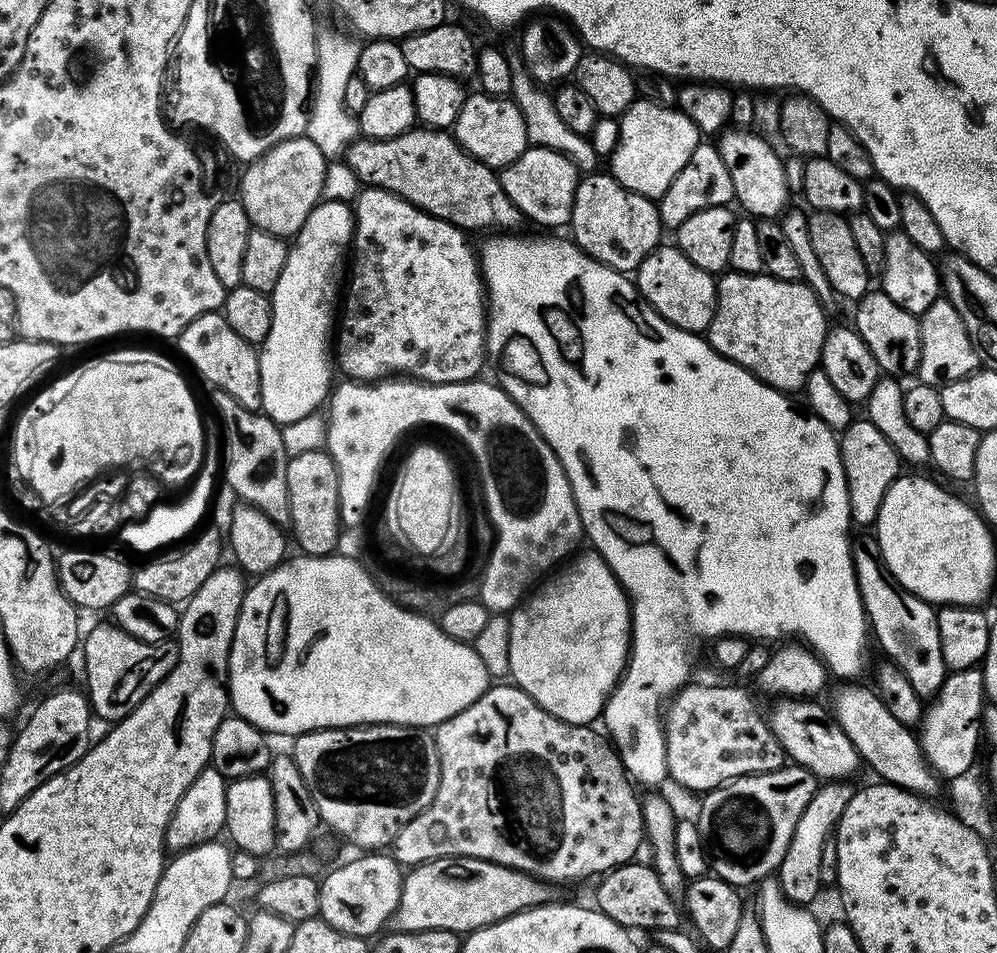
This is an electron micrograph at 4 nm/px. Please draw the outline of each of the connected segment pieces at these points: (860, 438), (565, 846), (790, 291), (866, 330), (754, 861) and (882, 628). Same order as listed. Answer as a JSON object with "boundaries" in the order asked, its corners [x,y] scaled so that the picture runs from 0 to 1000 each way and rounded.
{"boundaries":[[[[870,439],[856,440],[842,459],[843,480],[847,486],[847,501],[851,507],[851,526],[855,528],[855,545],[861,551],[874,551],[885,531],[891,509],[904,498],[905,484],[893,464]]],[[[502,716],[498,720],[490,721],[489,725],[485,726],[471,741],[467,741],[467,745],[463,745],[459,750],[454,751],[452,756],[445,756],[443,759],[436,761],[435,771],[437,773],[437,786],[439,787],[439,795],[441,796],[441,820],[439,821],[439,833],[435,833],[435,842],[431,842],[431,846],[427,846],[427,850],[423,850],[423,854],[419,854],[411,863],[407,863],[407,867],[403,867],[403,871],[395,882],[395,901],[402,909],[416,909],[426,907],[429,902],[441,902],[445,898],[477,898],[480,902],[493,902],[496,907],[502,907],[507,913],[513,913],[515,916],[523,917],[527,915],[530,919],[539,919],[542,923],[555,923],[558,928],[566,928],[569,923],[586,923],[589,919],[595,921],[601,920],[603,917],[612,914],[613,911],[619,911],[622,907],[628,907],[639,901],[638,893],[641,892],[642,886],[647,885],[648,878],[646,875],[646,850],[644,847],[643,836],[638,836],[639,828],[636,826],[635,820],[632,817],[625,797],[622,796],[621,788],[605,771],[601,772],[597,768],[597,763],[587,762],[585,760],[570,760],[567,756],[561,756],[556,749],[552,749],[542,740],[542,738],[527,726],[525,722],[514,716]]],[[[734,283],[721,291],[718,333],[708,345],[708,356],[723,374],[744,383],[765,403],[787,413],[801,412],[810,400],[810,393],[819,389],[826,352],[832,343],[832,337],[826,333],[826,323],[822,319],[825,319],[823,312],[802,294],[781,294],[779,290]]],[[[873,304],[862,315],[858,316],[859,349],[873,363],[873,371],[881,380],[884,391],[895,397],[906,396],[906,390],[918,391],[923,385],[923,338],[921,333],[913,329],[913,325],[905,325],[901,317],[897,317],[886,304]]],[[[787,804],[771,810],[756,810],[752,814],[741,814],[705,832],[703,839],[706,841],[702,844],[702,857],[697,857],[696,864],[706,885],[706,895],[710,898],[713,918],[735,930],[743,930],[742,928],[758,930],[763,923],[781,916],[782,906],[788,900],[788,892],[794,882],[793,872],[787,869],[786,873],[786,864],[789,860],[791,864],[804,858],[804,850],[808,850],[819,826],[819,820],[811,816],[805,809]]],[[[860,574],[855,580],[855,592],[859,596],[859,613],[863,617],[863,631],[867,633],[867,644],[871,648],[874,666],[883,675],[890,692],[906,705],[913,720],[924,732],[935,732],[944,725],[949,702],[943,671],[939,638],[929,630],[923,630],[896,609],[882,582]]]]}

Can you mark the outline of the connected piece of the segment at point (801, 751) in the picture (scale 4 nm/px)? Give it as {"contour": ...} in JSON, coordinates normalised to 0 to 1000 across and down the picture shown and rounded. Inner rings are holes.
{"contour":[[[782,732],[774,743],[774,751],[772,747],[774,769],[785,783],[787,794],[795,803],[823,820],[843,821],[848,817],[846,814],[864,805],[865,799],[851,771],[843,765],[842,759],[836,752],[834,756],[829,745],[818,738],[822,737],[810,732]]]}

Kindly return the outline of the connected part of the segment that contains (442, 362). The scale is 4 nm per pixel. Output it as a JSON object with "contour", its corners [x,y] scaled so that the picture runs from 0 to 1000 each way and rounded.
{"contour":[[[372,195],[366,196],[364,200],[365,203],[355,210],[357,246],[355,272],[351,277],[353,299],[350,302],[348,299],[347,310],[343,315],[343,331],[339,336],[339,352],[335,357],[335,374],[339,379],[340,389],[342,386],[349,393],[346,396],[357,401],[376,401],[394,392],[416,392],[430,403],[464,403],[467,399],[478,398],[482,393],[481,385],[485,382],[485,374],[487,375],[487,298],[483,293],[483,281],[479,276],[478,265],[476,269],[472,258],[465,256],[466,240],[458,238],[450,231],[433,227],[419,215],[403,209],[397,201],[388,201],[385,197]]]}

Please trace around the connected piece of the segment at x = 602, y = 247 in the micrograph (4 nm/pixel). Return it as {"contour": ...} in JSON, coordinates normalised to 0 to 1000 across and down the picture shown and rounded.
{"contour":[[[590,183],[578,196],[572,232],[573,247],[591,269],[627,288],[637,286],[642,276],[663,259],[664,232],[659,211],[653,206],[633,201],[613,183]]]}

